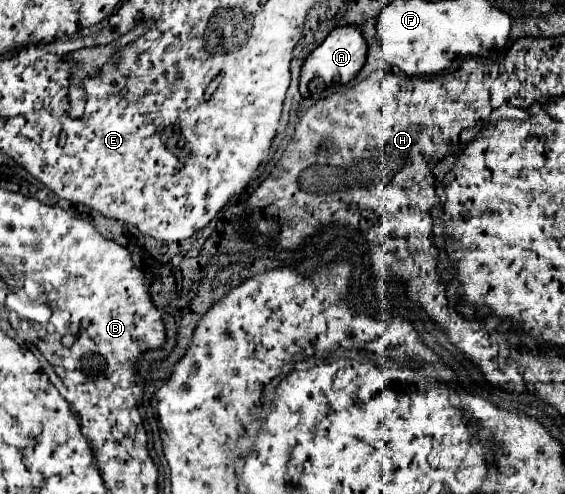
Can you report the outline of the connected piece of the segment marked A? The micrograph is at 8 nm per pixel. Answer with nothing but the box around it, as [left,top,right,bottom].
[300,25,368,97]

